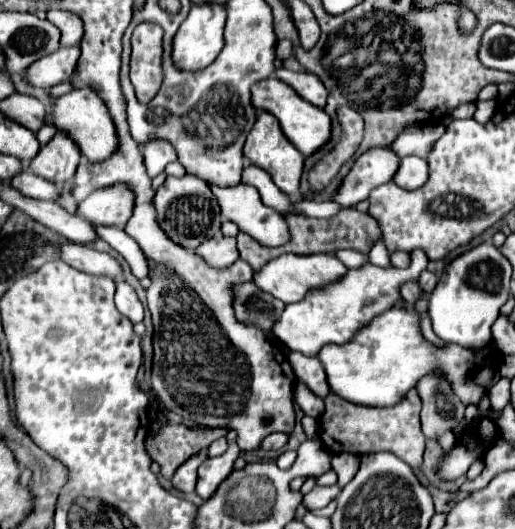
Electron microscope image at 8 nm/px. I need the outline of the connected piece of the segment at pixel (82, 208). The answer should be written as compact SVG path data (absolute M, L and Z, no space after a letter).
M125 186L95 190L77 206L77 214L93 226L125 227L133 208L133 194Z

